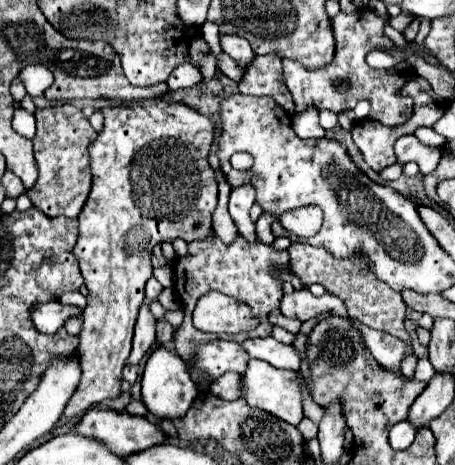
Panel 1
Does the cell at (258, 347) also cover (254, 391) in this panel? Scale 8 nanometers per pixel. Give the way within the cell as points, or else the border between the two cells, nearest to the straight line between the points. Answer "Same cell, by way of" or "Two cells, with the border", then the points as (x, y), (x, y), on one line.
Two cells, with the border (252, 359), (264, 360), (265, 362), (271, 364), (271, 366), (275, 366), (275, 368), (294, 370), (300, 372)

